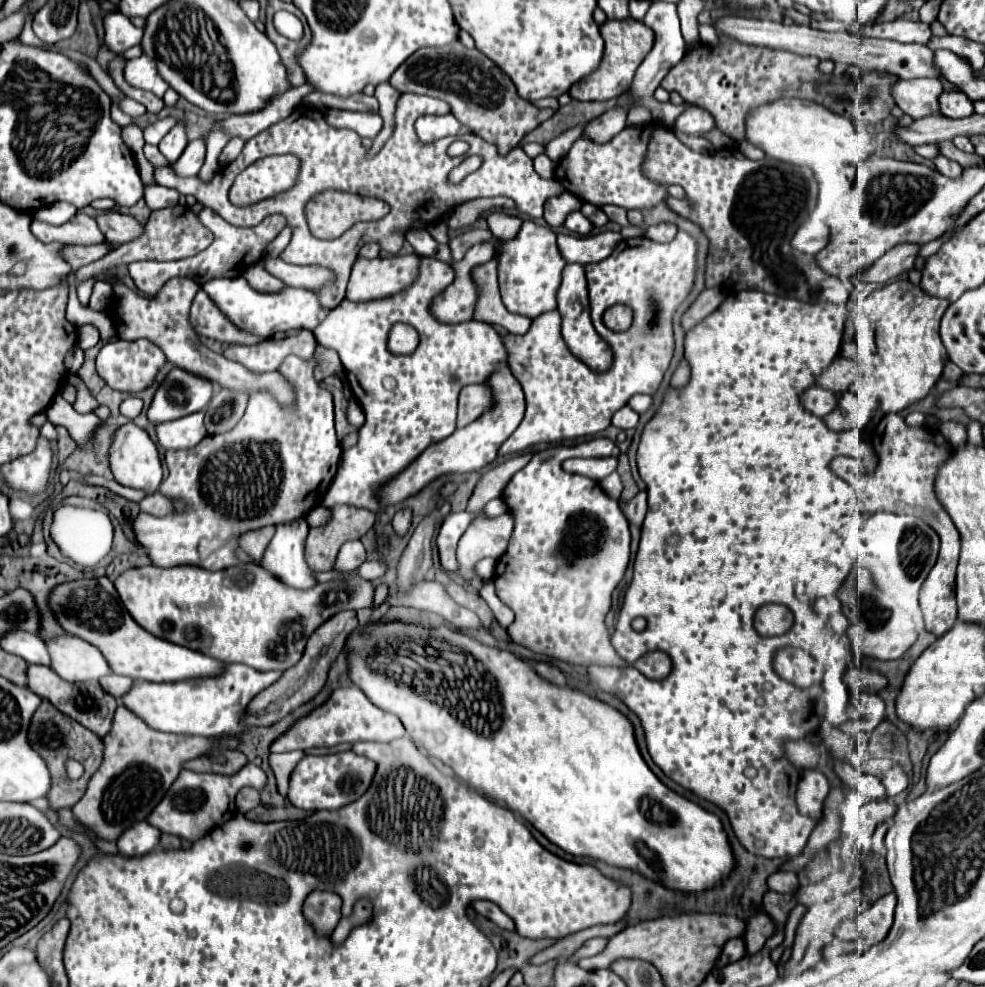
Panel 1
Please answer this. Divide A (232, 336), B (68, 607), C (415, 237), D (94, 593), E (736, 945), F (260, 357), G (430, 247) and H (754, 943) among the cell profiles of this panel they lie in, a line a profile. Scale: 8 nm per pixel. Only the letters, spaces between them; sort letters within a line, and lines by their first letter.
A
B D
C G
E
F
H

